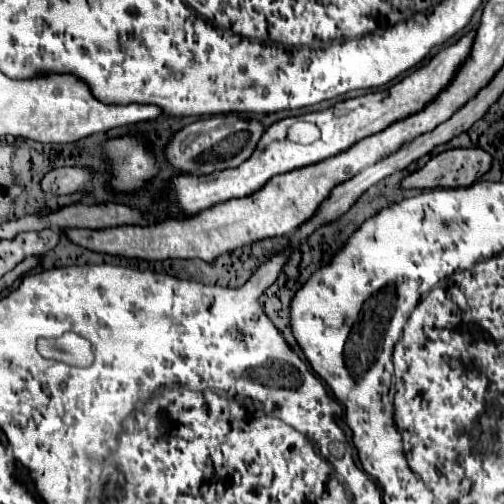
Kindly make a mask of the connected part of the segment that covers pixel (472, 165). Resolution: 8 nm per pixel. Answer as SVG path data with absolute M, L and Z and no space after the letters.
M479 147L449 149L435 155L423 169L403 181L405 187L467 187L485 175L493 165L487 151Z

